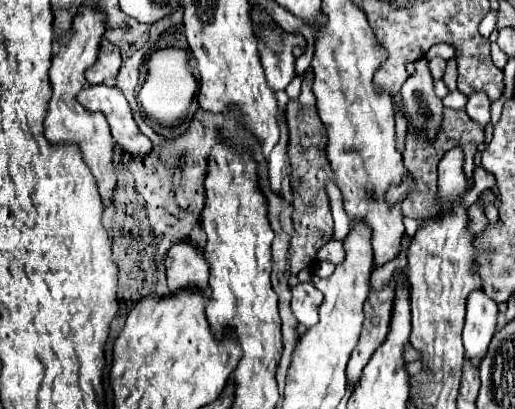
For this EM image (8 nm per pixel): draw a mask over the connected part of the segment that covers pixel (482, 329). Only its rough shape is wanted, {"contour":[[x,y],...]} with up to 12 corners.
{"contour":[[472,291],[462,341],[482,359],[496,331],[498,303]]}

